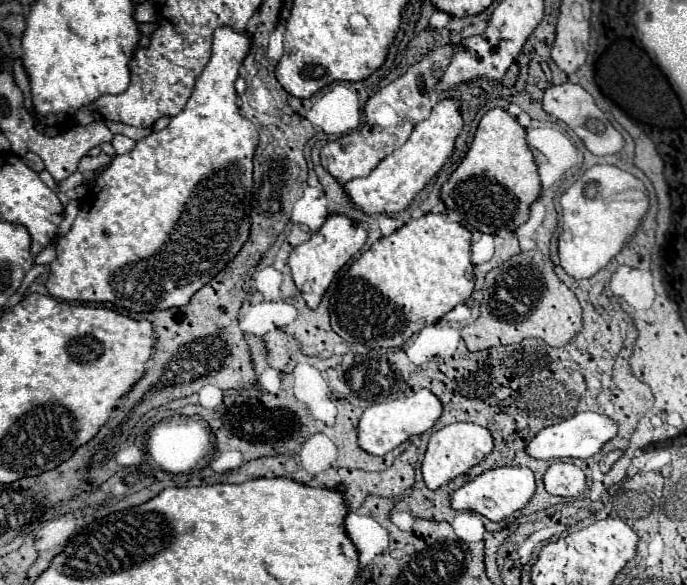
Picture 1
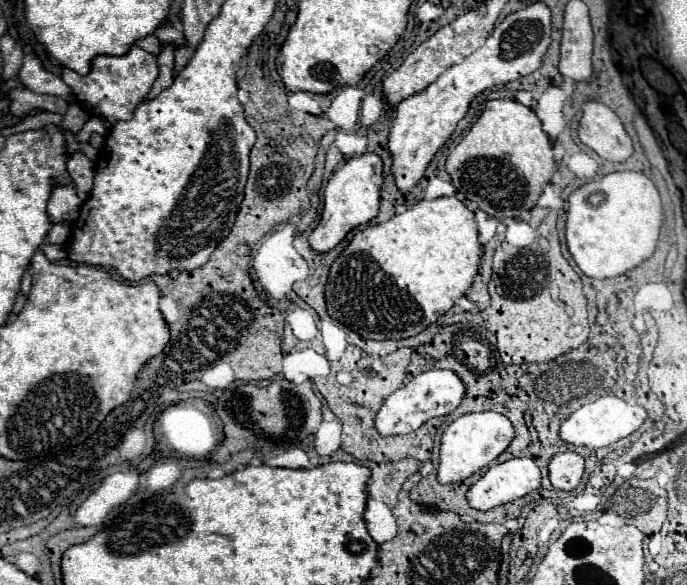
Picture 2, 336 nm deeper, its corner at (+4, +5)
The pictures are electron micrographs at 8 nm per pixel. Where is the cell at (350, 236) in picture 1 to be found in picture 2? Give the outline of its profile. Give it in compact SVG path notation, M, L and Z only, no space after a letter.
M376 154L354 156L344 162L328 180L324 190L324 208L318 226L308 238L310 248L316 254L326 254L334 250L350 230L368 224L378 214L380 202L380 186L382 186L382 160Z

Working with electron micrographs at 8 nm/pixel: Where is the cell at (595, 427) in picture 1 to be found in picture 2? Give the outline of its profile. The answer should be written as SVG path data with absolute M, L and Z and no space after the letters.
M602 396L590 404L580 406L574 414L570 414L562 424L560 424L560 440L564 440L566 444L574 444L574 446L586 446L586 448L604 448L610 446L622 438L626 438L628 434L632 434L634 430L638 430L646 420L646 410L624 402L616 396Z

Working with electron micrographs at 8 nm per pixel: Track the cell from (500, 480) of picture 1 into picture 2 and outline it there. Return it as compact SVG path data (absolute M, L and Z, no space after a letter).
M510 458L490 466L478 482L474 482L466 500L474 510L492 510L540 488L540 470L530 458Z

